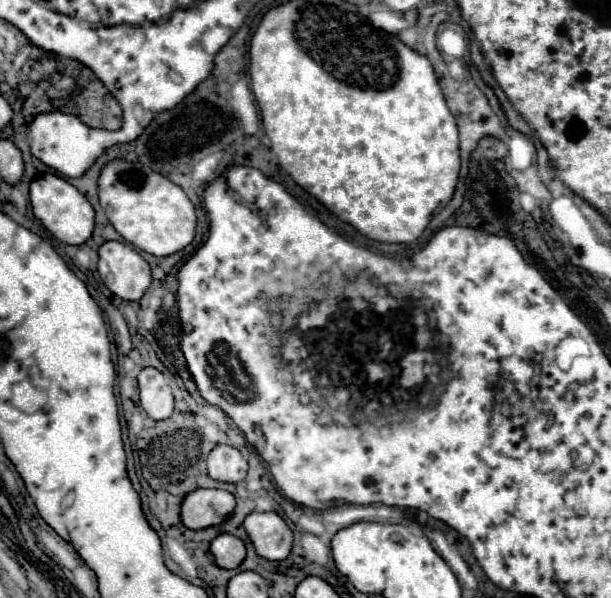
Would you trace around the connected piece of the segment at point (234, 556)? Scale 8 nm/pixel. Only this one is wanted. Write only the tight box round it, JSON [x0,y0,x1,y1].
[211,533,247,569]

